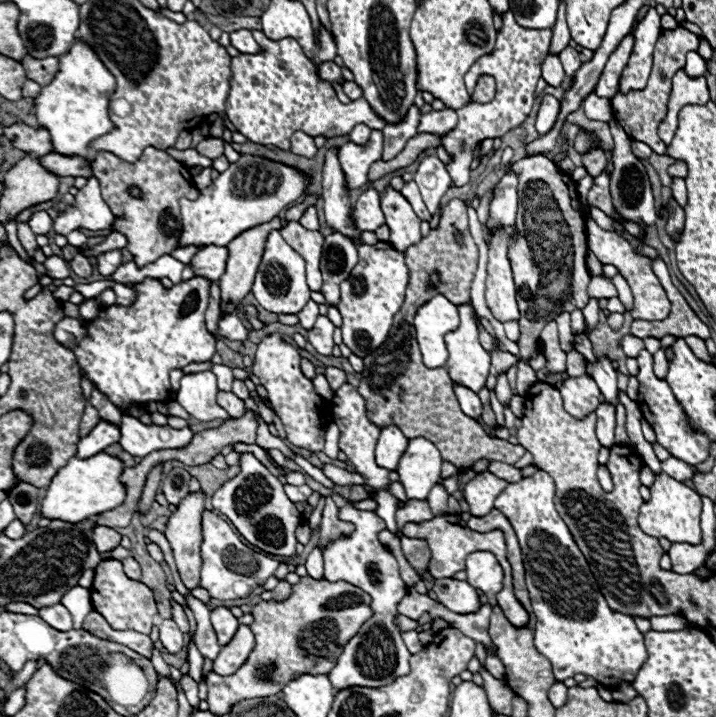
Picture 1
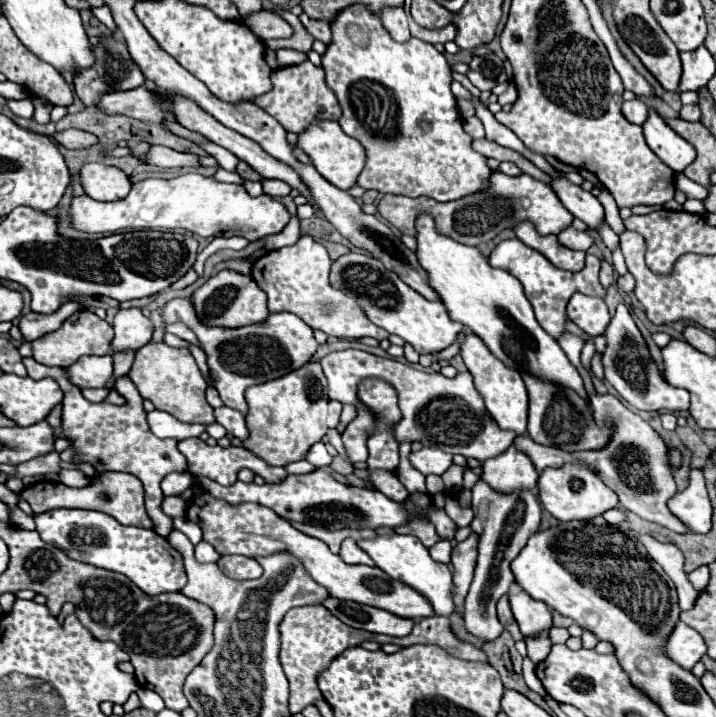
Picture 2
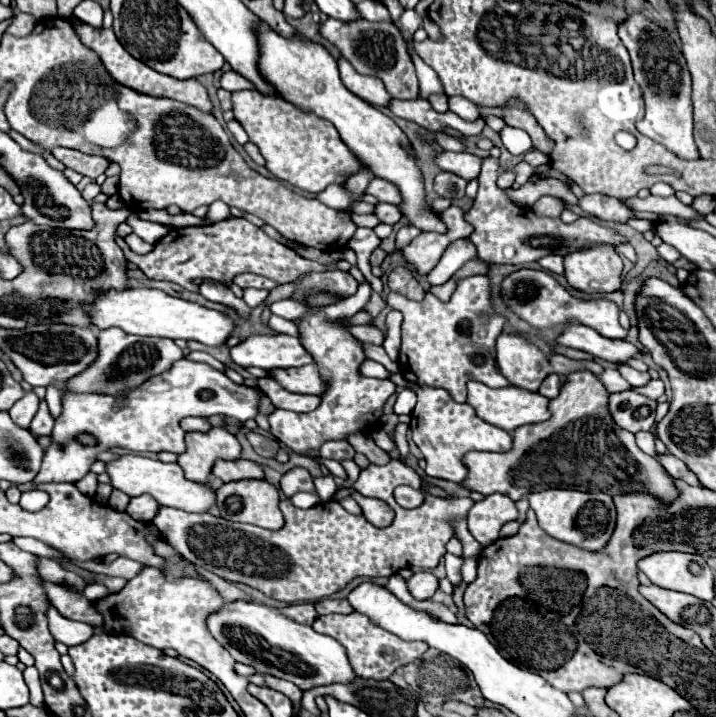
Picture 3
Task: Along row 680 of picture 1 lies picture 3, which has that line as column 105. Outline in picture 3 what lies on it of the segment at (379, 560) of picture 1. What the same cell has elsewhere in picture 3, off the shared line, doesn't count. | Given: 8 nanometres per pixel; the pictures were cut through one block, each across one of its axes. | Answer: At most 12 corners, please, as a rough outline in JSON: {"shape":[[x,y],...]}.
{"shape":[[108,328],[100,356],[68,382],[122,396],[168,370],[182,350],[168,338]]}

